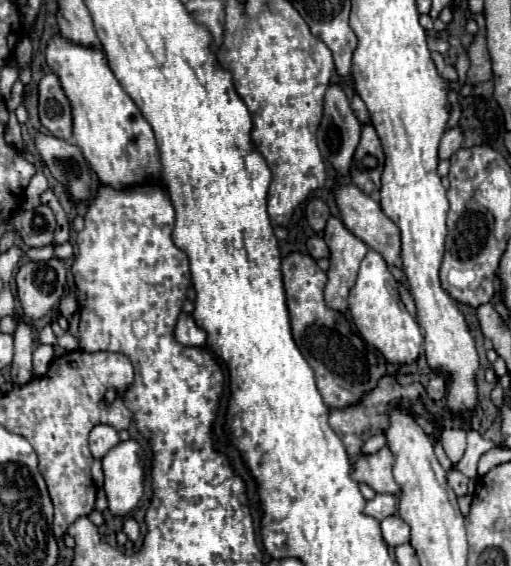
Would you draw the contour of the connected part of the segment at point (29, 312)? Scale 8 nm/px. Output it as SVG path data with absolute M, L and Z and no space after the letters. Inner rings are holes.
M58 258L48 262L26 262L16 272L18 300L28 320L46 316L62 298L66 268Z

